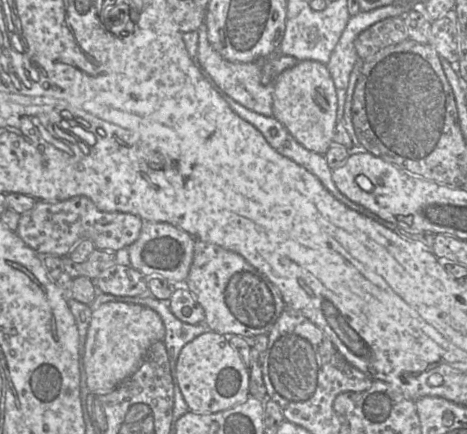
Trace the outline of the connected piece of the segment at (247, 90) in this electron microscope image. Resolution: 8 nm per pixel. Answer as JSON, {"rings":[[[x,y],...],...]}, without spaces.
{"rings":[[[205,23],[198,29],[197,62],[201,70],[210,77],[217,88],[225,95],[243,105],[247,109],[265,116],[272,116],[273,86],[262,83],[265,71],[268,71],[273,82],[284,70],[295,66],[299,61],[292,56],[280,54],[270,55],[268,58],[251,63],[237,63],[224,59],[211,46],[207,37]]]}

